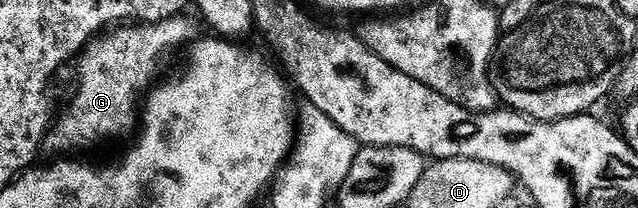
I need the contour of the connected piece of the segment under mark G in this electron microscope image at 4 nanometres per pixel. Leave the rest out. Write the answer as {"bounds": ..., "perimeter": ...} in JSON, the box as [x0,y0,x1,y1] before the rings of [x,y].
{"bounds":[44,16,198,156],"perimeter":[[[178,16],[162,22],[144,24],[121,24],[94,38],[81,51],[75,62],[75,66],[78,66],[77,95],[73,98],[73,107],[62,118],[60,115],[54,121],[49,133],[45,135],[44,149],[57,154],[53,156],[69,156],[72,155],[69,154],[72,150],[85,150],[96,142],[105,142],[108,138],[121,138],[132,126],[134,129],[139,122],[139,99],[154,85],[153,77],[157,74],[157,65],[160,64],[161,57],[179,49],[180,46],[188,47],[198,37],[196,24],[185,17]]]}

